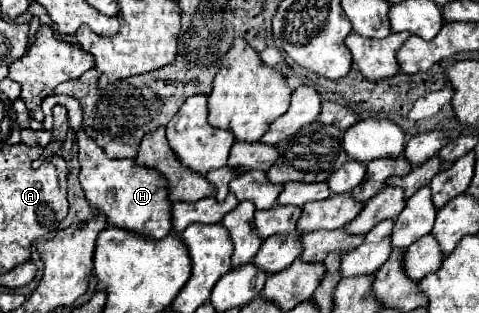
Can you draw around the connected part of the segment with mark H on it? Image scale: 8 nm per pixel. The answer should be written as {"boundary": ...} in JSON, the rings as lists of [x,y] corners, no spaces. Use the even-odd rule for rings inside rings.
{"boundary":[[[72,124],[78,136],[78,160],[80,160],[80,184],[86,192],[90,206],[104,212],[108,224],[120,226],[124,230],[152,236],[156,240],[164,238],[172,230],[172,202],[168,198],[168,182],[154,168],[136,164],[134,158],[108,158],[96,142],[80,130],[80,124]]]}

